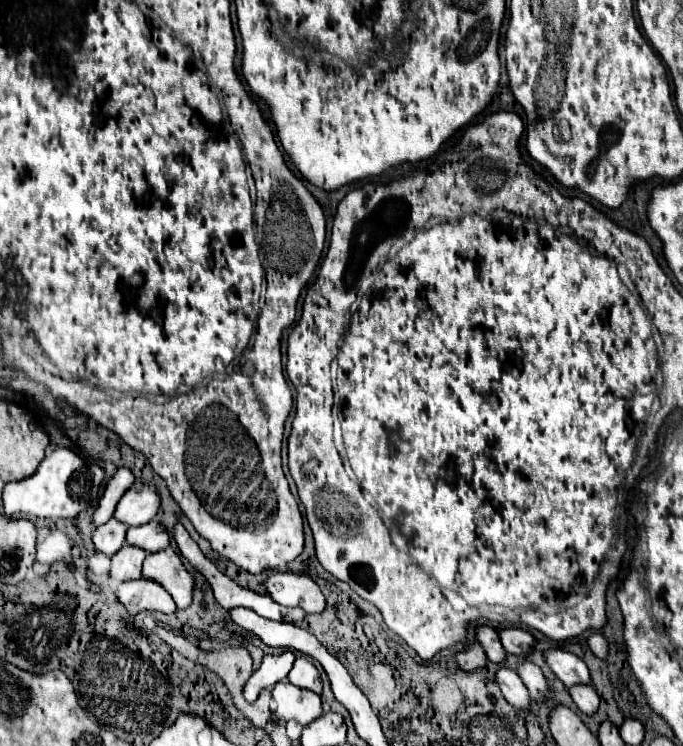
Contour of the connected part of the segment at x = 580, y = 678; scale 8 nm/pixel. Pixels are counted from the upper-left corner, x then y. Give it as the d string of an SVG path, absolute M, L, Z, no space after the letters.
M550 649L544 653L544 661L550 667L550 671L566 685L572 687L576 683L590 683L590 673L586 663L568 653L568 651L560 651L560 649Z

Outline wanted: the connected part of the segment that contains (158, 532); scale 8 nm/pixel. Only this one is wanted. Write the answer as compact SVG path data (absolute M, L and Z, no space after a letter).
M154 519L152 523L146 523L146 525L128 527L126 545L144 549L146 553L156 553L170 545L170 535L164 529L164 525L158 523L158 519Z

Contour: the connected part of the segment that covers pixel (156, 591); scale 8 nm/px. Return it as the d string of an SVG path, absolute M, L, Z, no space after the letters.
M138 579L118 585L116 597L128 609L130 615L138 615L142 611L162 611L170 615L176 611L174 601L164 591L164 587L148 579Z

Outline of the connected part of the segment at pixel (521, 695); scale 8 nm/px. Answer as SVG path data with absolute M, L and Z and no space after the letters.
M498 667L494 673L494 681L498 683L502 695L506 697L506 701L510 705L514 705L516 709L530 707L530 695L528 695L524 683L520 681L520 677L516 675L516 671L512 671L508 667Z

